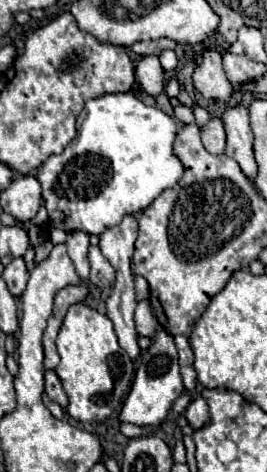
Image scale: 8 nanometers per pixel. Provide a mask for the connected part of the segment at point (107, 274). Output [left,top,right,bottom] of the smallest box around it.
[88,247,116,289]

